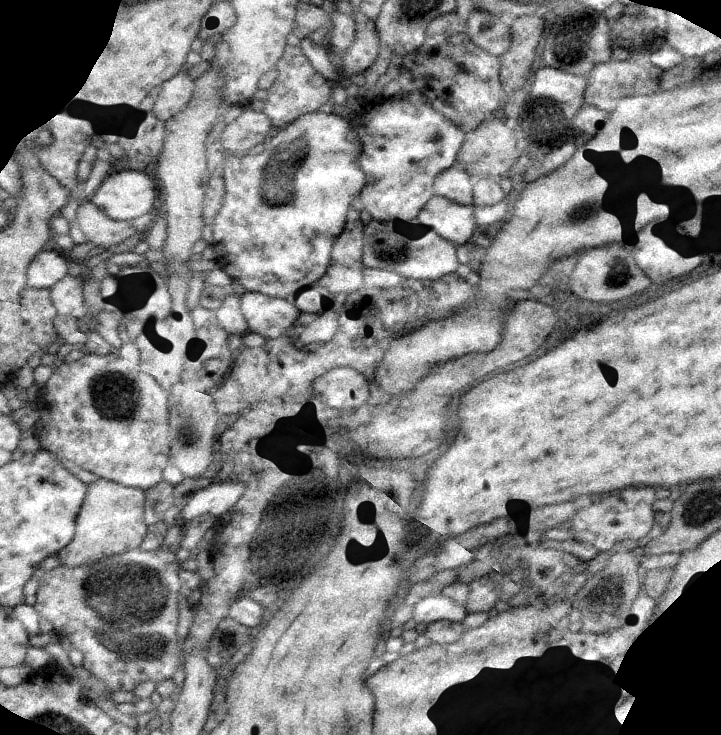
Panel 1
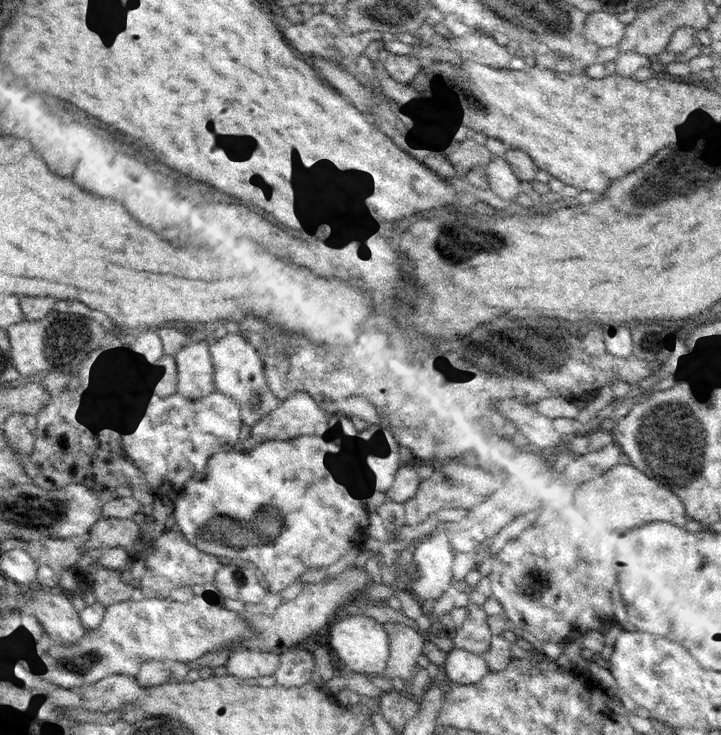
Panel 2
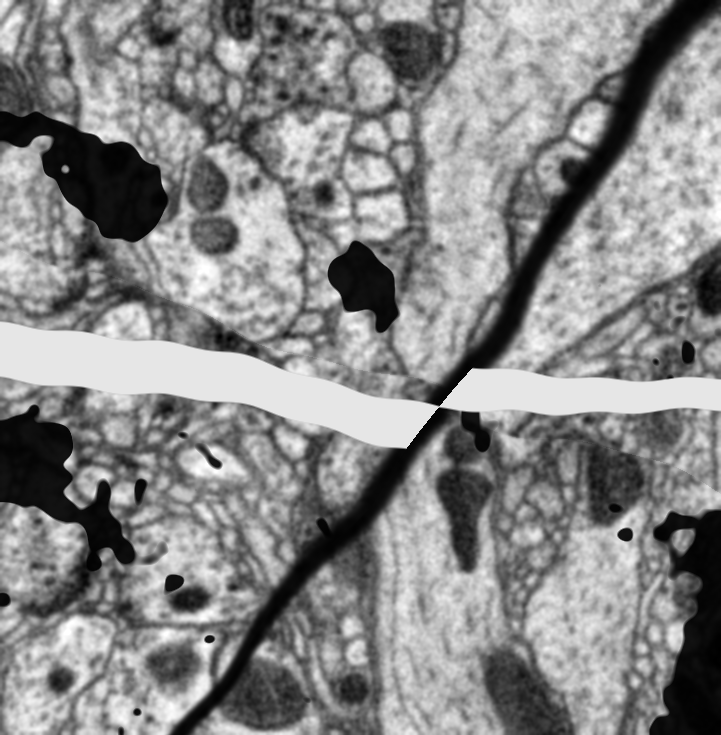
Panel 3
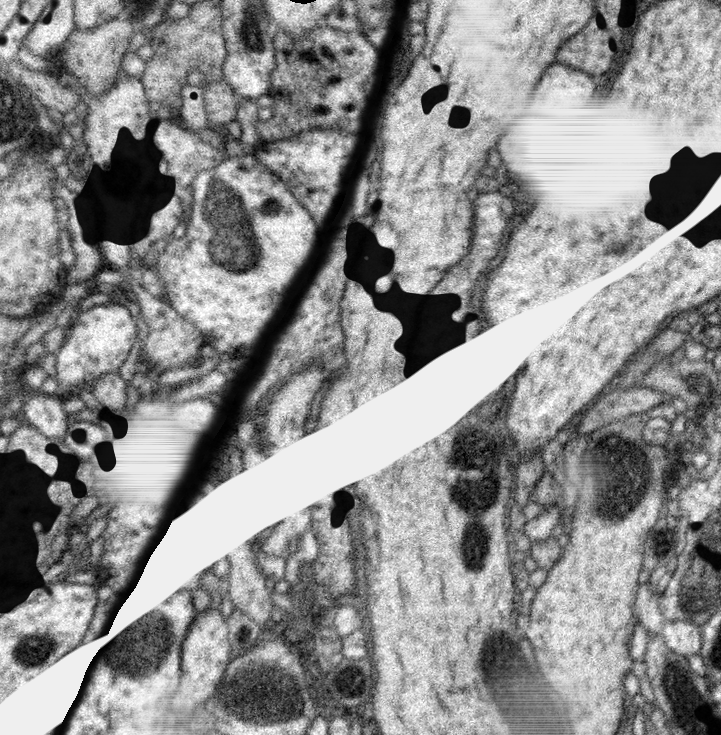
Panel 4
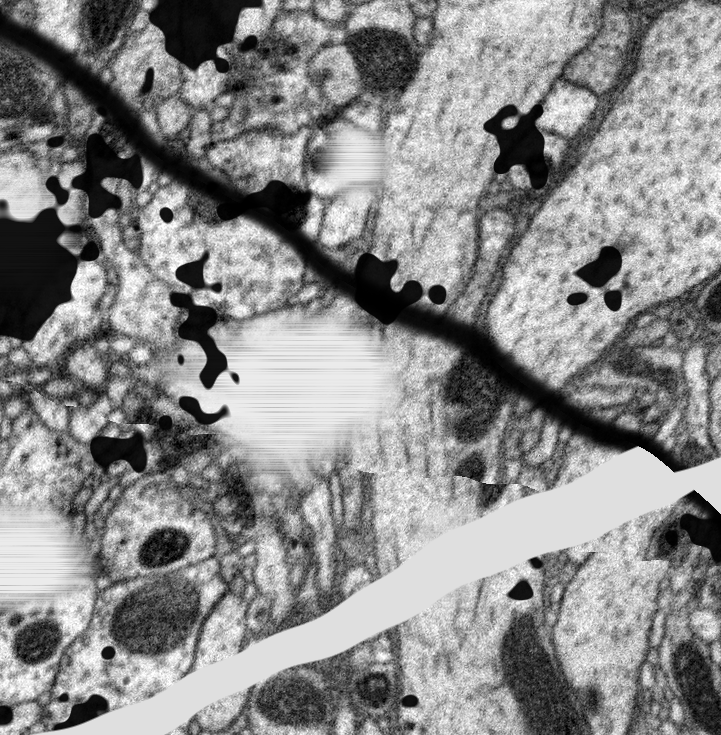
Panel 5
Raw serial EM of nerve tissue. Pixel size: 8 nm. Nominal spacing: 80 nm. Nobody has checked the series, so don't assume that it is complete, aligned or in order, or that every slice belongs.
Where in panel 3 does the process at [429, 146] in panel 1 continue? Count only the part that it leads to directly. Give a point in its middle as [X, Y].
[301, 149]

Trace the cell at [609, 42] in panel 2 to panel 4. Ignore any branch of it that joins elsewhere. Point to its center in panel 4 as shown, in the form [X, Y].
[682, 637]

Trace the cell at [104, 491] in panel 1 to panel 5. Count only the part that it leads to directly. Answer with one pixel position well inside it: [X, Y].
[223, 635]

